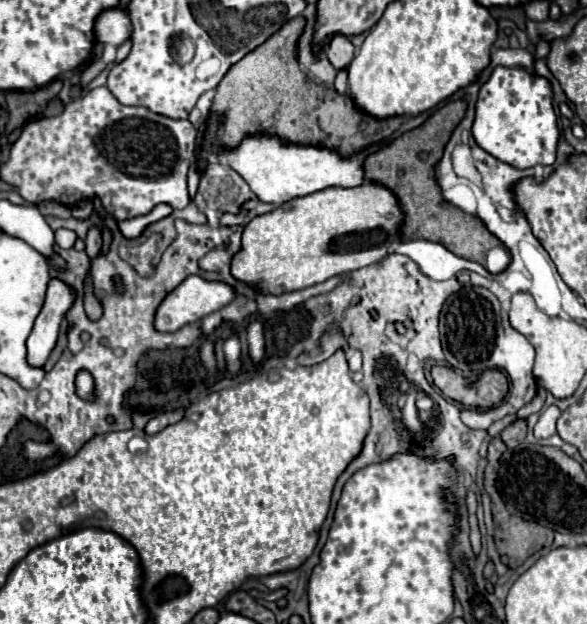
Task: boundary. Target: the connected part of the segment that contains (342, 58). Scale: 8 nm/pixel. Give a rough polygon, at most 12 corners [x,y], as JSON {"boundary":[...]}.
{"boundary":[[332,35],[326,55],[336,69],[350,65],[354,47],[346,35]]}

